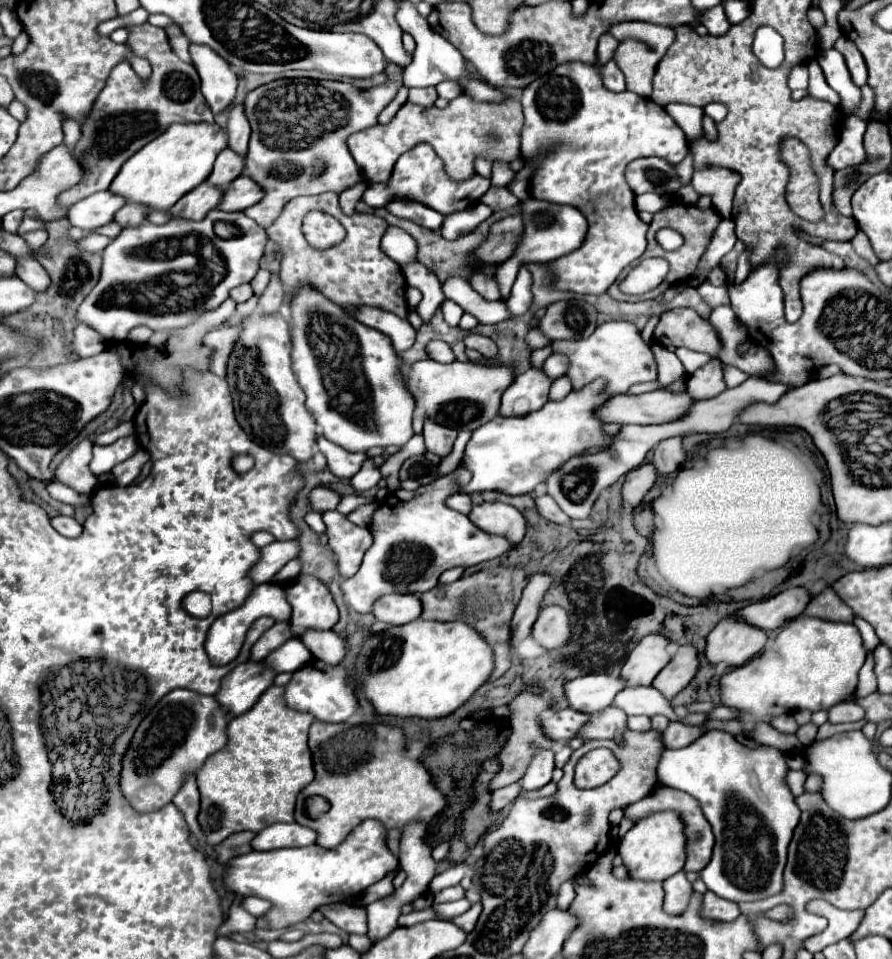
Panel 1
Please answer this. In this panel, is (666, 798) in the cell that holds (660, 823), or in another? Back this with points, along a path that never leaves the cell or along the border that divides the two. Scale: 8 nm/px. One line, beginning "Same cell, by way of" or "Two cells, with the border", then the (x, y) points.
Two cells, with the border (635, 824), (656, 813), (676, 813), (682, 820), (683, 836), (685, 837), (686, 860), (683, 862), (683, 870)

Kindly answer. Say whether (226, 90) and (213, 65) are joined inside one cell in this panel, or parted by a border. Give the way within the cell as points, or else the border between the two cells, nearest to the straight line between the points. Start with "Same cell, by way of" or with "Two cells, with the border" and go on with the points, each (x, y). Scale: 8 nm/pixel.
Same cell, by way of (222, 87)

